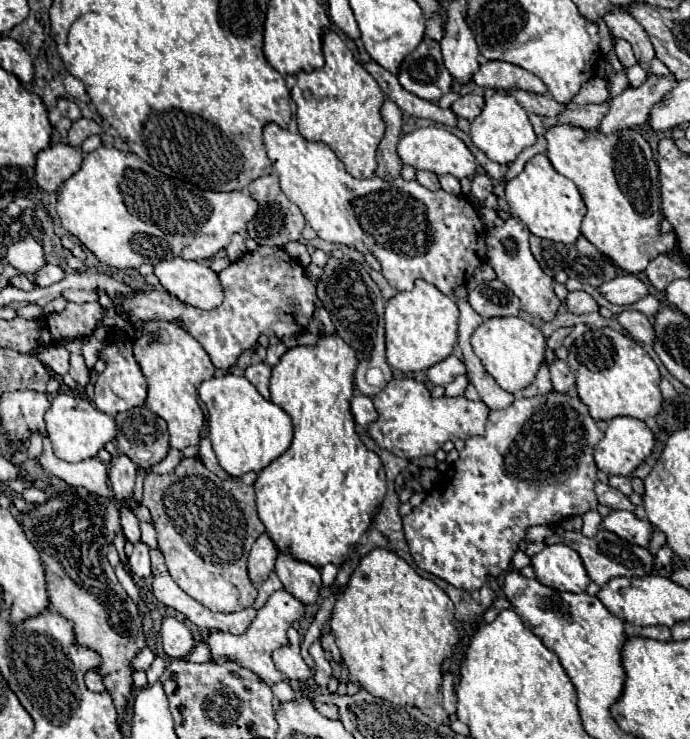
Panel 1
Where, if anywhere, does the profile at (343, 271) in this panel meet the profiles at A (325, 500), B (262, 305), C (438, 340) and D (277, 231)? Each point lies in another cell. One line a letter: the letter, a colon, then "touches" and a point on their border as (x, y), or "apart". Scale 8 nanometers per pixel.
A: touches (355, 353)
B: touches (315, 290)
C: touches (384, 331)
D: apart

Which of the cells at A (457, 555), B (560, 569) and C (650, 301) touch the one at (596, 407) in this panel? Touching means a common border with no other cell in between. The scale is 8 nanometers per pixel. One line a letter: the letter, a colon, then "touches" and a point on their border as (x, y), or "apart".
A: touches (587, 406)
B: apart
C: apart

